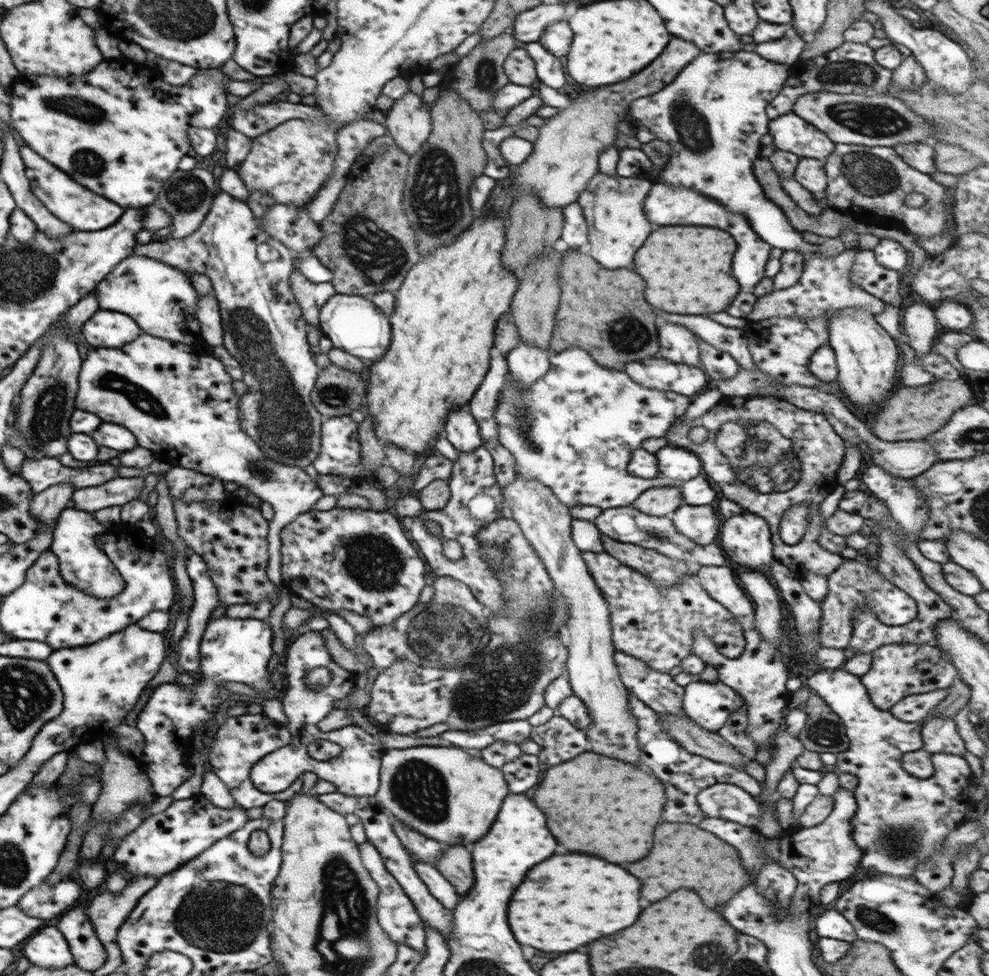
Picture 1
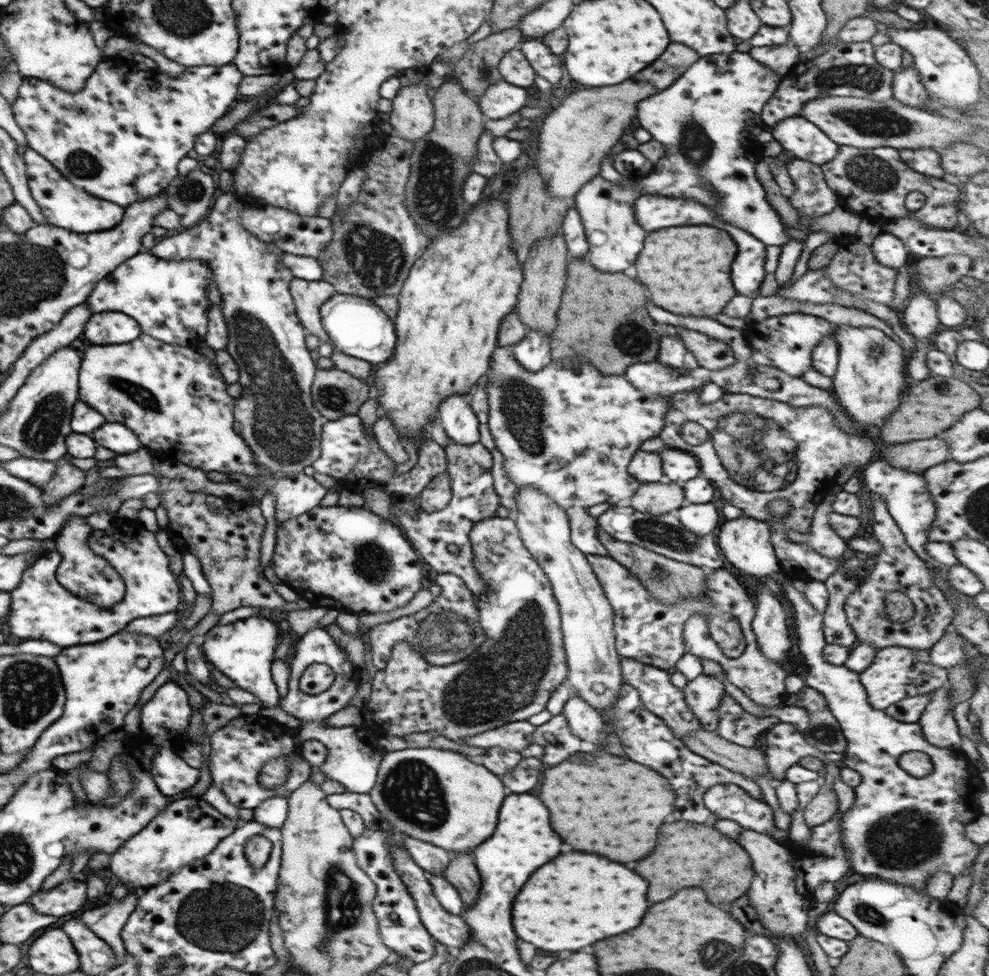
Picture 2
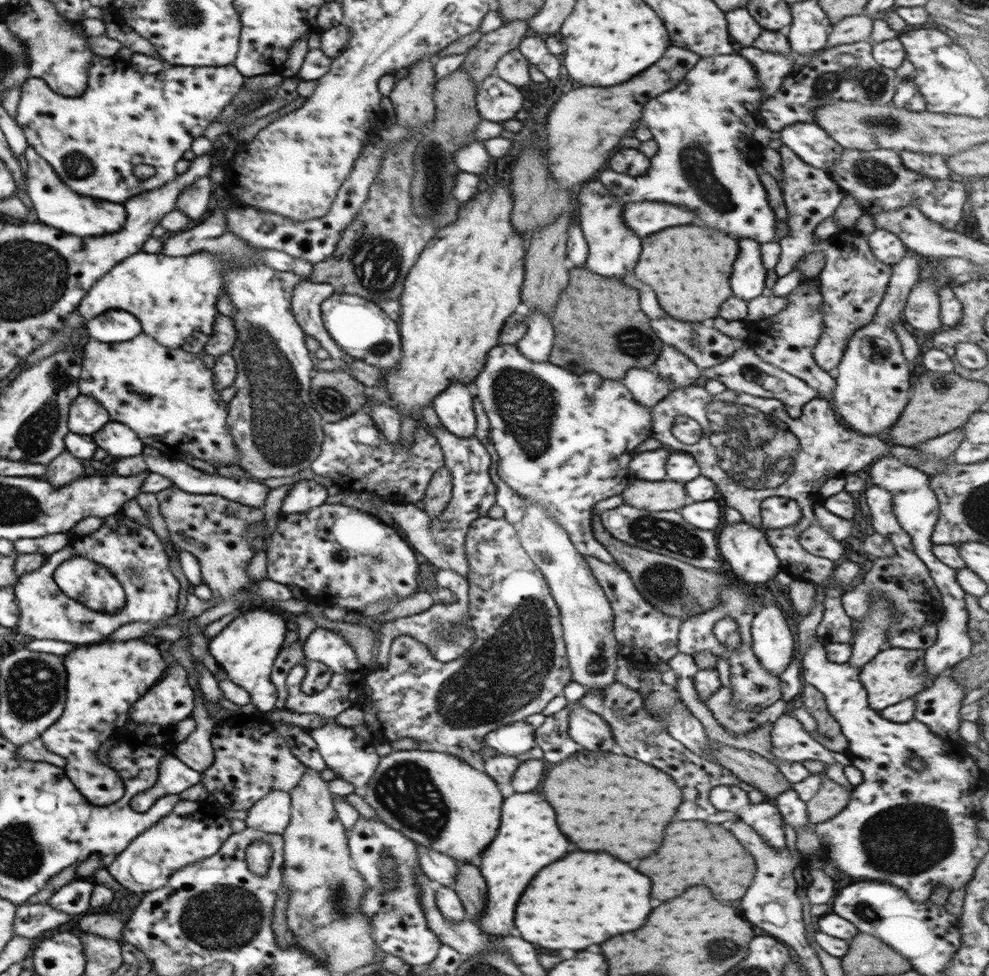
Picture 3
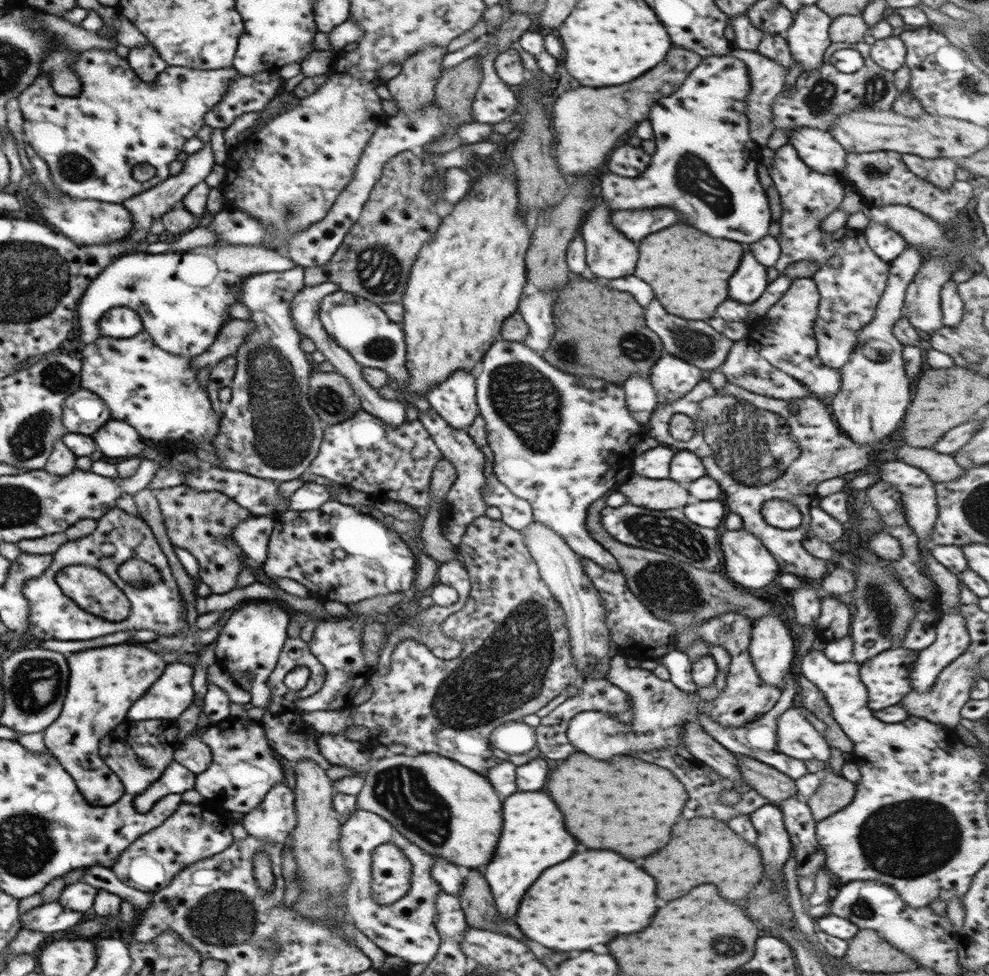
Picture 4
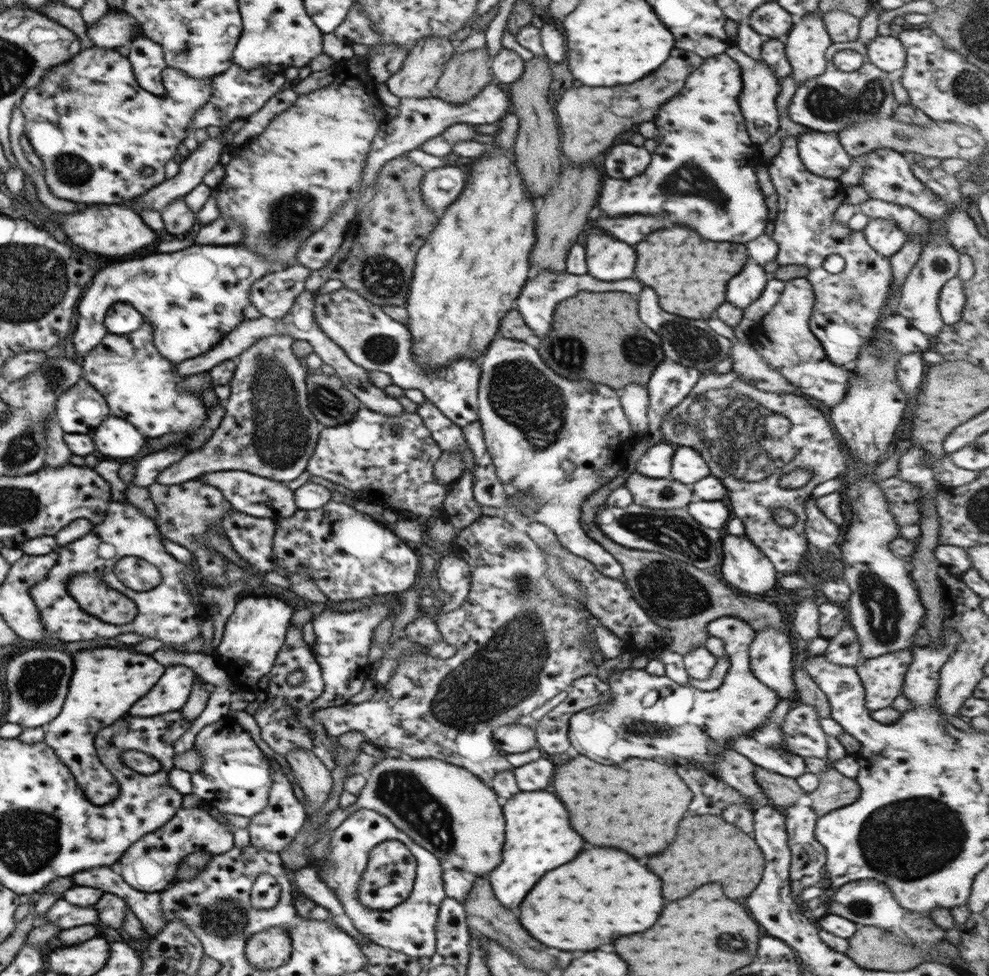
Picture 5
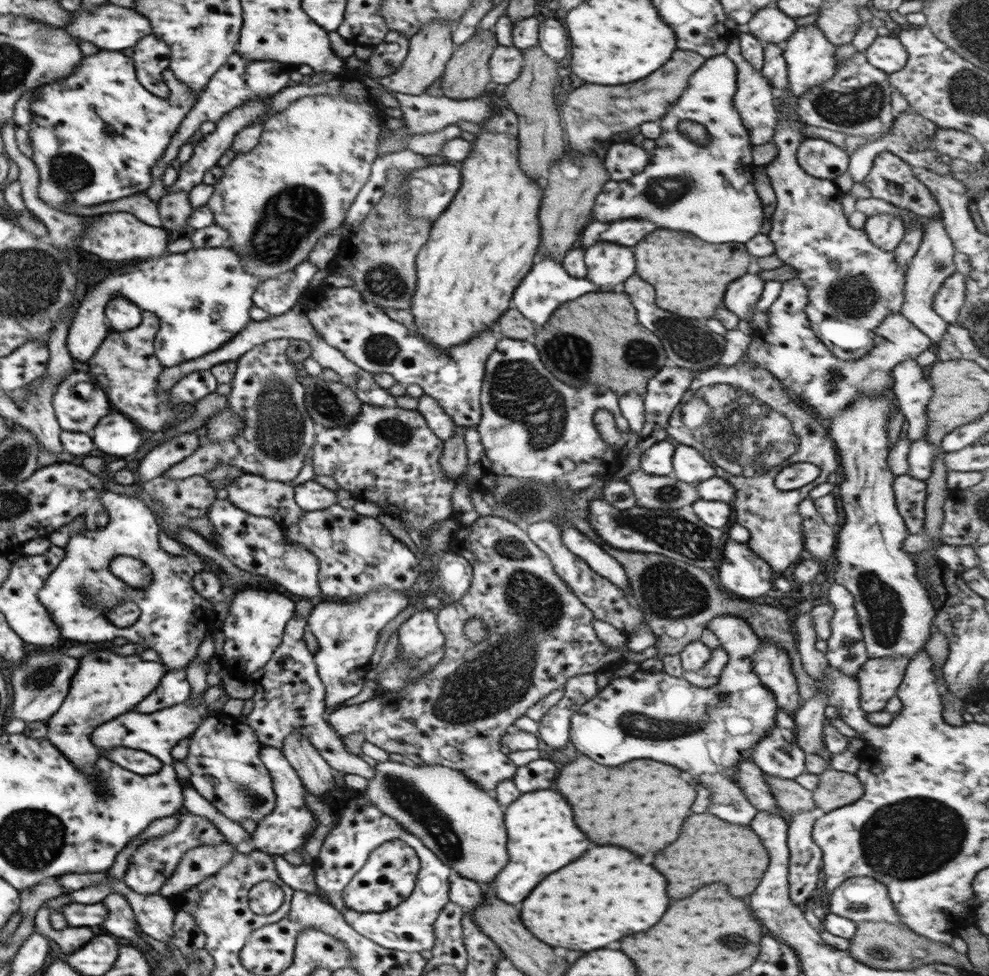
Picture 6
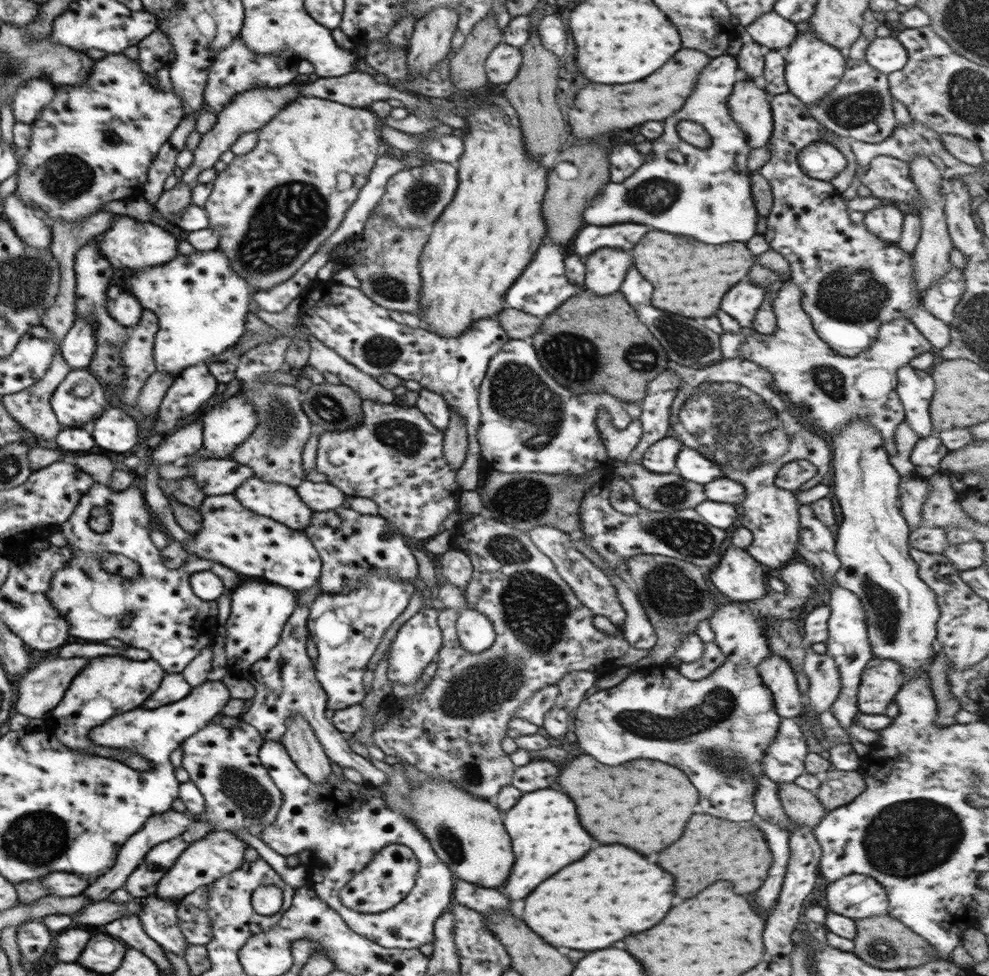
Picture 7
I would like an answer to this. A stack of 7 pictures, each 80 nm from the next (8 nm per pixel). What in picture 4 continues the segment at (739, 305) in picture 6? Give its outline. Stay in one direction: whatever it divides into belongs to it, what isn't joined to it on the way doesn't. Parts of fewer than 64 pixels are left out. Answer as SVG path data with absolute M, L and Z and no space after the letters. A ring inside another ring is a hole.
M751 250L743 254L735 274L729 278L729 298L739 304L750 305L767 286L766 267L755 260Z

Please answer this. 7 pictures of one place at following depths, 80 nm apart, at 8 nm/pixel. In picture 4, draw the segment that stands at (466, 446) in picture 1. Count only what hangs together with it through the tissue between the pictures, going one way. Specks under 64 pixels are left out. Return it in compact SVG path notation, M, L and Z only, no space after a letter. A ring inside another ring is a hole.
M455 371L437 386L428 388L424 396L429 406L447 424L454 429L465 430L470 426L471 421L478 415L478 408L475 400L475 379L469 371Z

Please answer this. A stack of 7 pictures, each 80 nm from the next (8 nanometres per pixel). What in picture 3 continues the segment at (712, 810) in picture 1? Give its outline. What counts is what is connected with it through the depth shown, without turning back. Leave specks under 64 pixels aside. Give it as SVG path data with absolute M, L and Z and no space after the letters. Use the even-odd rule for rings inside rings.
M723 785L712 788L708 799L717 810L731 811L736 820L751 826L771 848L784 848L782 816L771 801L766 799L759 804L751 804L746 792L736 786Z

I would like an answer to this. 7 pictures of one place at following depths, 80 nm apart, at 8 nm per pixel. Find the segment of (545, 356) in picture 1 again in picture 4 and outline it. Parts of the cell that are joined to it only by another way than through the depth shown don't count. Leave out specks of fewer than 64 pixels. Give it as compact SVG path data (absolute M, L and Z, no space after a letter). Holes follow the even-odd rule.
M537 290L533 294L525 298L521 298L517 308L518 313L521 315L523 322L528 328L528 336L522 343L528 346L535 354L541 353L547 348L551 336L553 336L554 317L551 318L551 310L549 304L553 300L553 296L557 296L559 290L553 292Z

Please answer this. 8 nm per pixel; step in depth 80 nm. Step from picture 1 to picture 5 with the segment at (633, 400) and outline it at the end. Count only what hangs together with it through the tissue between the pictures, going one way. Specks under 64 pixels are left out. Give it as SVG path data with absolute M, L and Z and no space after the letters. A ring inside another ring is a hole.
M507 337L492 340L476 363L480 368L478 421L497 480L538 500L531 522L539 522L551 529L563 548L587 560L603 576L623 581L621 565L579 527L580 504L588 494L623 472L628 461L627 451L640 438L640 435L630 431L628 420L621 410L620 390L587 380L583 380L583 384L565 380L547 368L535 348L524 341L509 340Z

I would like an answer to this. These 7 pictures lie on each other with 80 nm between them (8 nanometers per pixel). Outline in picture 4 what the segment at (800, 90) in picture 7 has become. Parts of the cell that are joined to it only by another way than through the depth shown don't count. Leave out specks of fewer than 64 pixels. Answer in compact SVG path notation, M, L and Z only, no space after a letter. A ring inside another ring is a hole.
M805 5L793 14L790 28L783 33L792 60L800 64L800 70L813 70L822 63L823 53L830 46L828 28L831 19L816 5Z

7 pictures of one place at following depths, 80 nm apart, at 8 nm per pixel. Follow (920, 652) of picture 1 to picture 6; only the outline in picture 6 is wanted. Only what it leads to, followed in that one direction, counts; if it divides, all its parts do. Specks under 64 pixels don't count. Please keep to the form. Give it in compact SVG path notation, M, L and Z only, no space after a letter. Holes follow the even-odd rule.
M883 656L867 659L856 672L859 706L867 714L884 710L887 701L896 694L909 662L906 656Z

